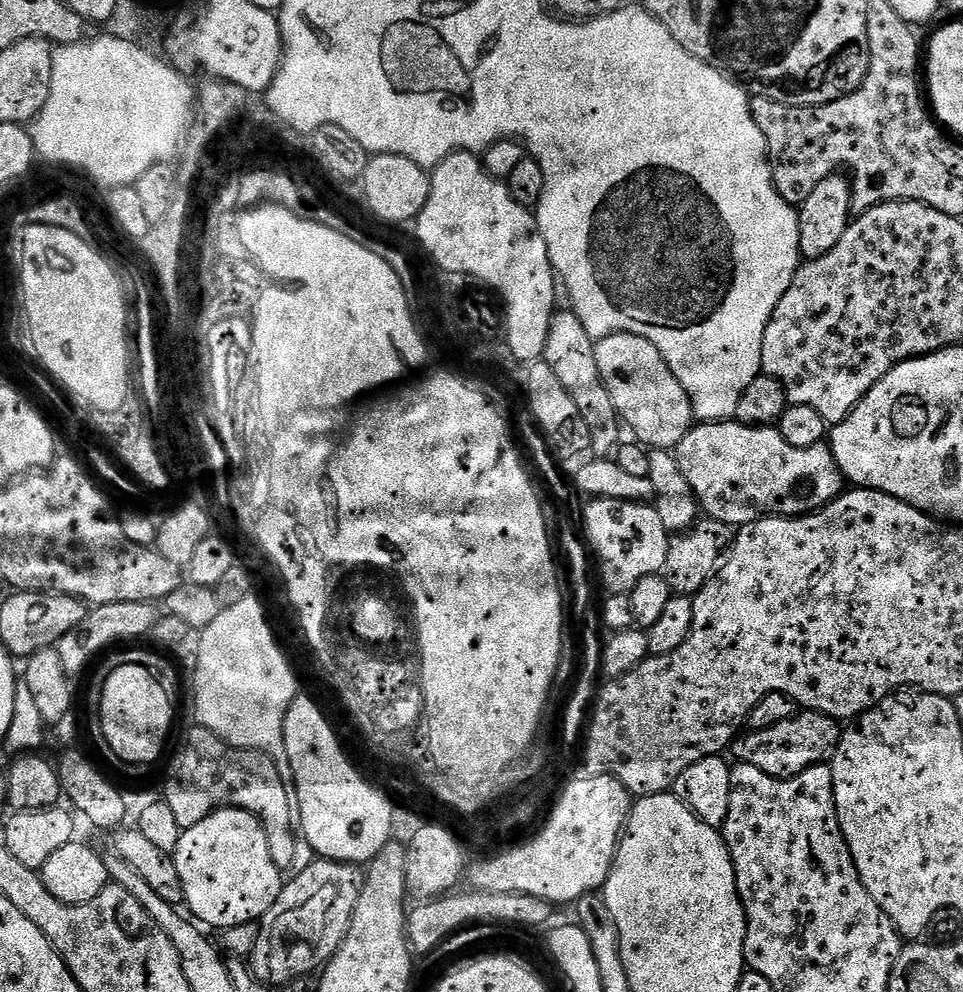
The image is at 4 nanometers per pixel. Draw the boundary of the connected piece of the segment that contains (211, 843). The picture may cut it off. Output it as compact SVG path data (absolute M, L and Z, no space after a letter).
M218 808L202 818L198 826L183 829L174 859L178 866L178 878L182 878L187 911L209 929L223 930L230 926L242 926L242 922L259 921L268 913L270 906L274 906L278 894L284 889L282 869L274 866L270 858L270 846L266 846L266 834L258 818L241 808Z

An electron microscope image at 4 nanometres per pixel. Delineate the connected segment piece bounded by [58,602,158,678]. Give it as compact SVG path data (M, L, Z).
M118 602L93 607L88 616L82 622L78 622L78 626L74 626L74 630L70 630L70 634L66 634L60 640L58 651L65 674L69 678L75 678L88 663L91 665L101 653L116 646L111 644L116 644L119 640L136 642L139 641L136 640L139 636L147 637L158 619L156 608L155 603L143 604L142 602Z

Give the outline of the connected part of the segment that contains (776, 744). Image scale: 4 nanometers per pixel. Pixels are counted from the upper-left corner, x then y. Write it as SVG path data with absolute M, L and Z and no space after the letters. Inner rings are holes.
M804 710L791 720L778 722L778 726L770 726L770 730L748 732L731 745L730 752L737 756L735 759L739 763L758 766L762 774L789 780L802 774L802 770L813 768L815 764L828 764L840 744L841 735L841 725L832 717Z

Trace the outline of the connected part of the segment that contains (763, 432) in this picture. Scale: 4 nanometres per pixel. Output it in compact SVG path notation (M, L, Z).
M700 422L690 429L686 438L682 438L674 455L701 509L711 519L733 526L753 524L766 516L806 516L819 512L846 488L844 476L827 443L809 448L790 446L775 427L747 428L739 422Z

